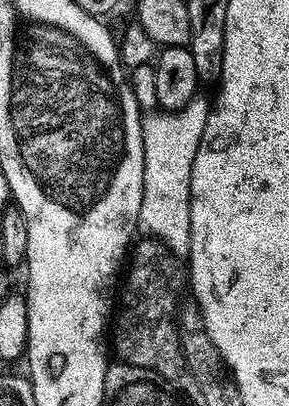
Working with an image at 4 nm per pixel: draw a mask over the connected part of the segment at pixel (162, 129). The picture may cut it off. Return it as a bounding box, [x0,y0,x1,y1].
[138,99,208,256]

